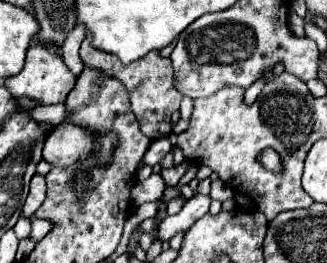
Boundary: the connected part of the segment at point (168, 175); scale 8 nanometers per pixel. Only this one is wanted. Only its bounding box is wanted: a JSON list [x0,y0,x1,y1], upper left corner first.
[161,160,189,187]

